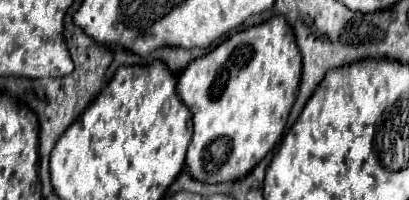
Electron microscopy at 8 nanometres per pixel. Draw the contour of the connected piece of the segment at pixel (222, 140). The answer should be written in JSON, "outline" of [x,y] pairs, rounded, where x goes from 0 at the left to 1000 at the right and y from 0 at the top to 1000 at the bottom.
{"outline":[[[689,80],[601,140],[504,280],[479,290],[435,390],[435,490],[469,560],[474,680],[455,770],[469,890],[504,920],[601,880],[689,690],[738,370],[719,150]]]}

